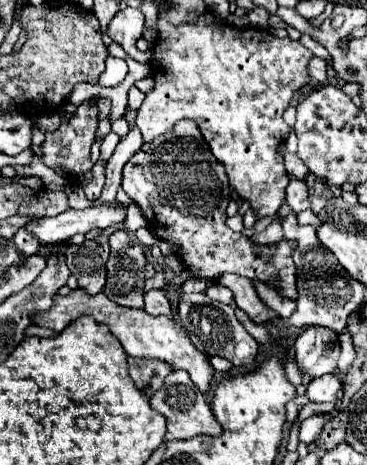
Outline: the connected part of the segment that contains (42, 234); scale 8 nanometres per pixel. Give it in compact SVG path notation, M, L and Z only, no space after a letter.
M126 204L116 206L100 206L100 208L84 208L84 210L66 210L54 218L40 218L26 226L42 244L54 244L72 238L74 234L90 232L90 230L106 230L112 224L120 224L126 220Z

